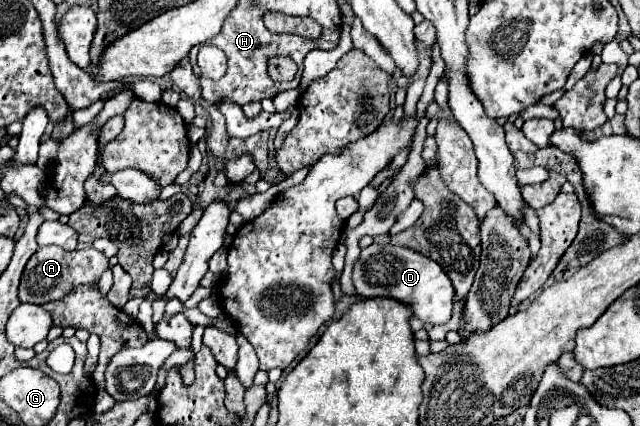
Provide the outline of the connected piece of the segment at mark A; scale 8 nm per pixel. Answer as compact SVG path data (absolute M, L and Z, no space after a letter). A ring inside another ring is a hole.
M45 246L39 248L27 262L25 272L21 276L19 286L19 300L21 302L33 302L33 304L45 304L55 302L67 296L71 288L77 288L79 284L95 284L105 270L109 270L109 260L105 254L97 252L95 248L81 248L67 252L59 246Z

